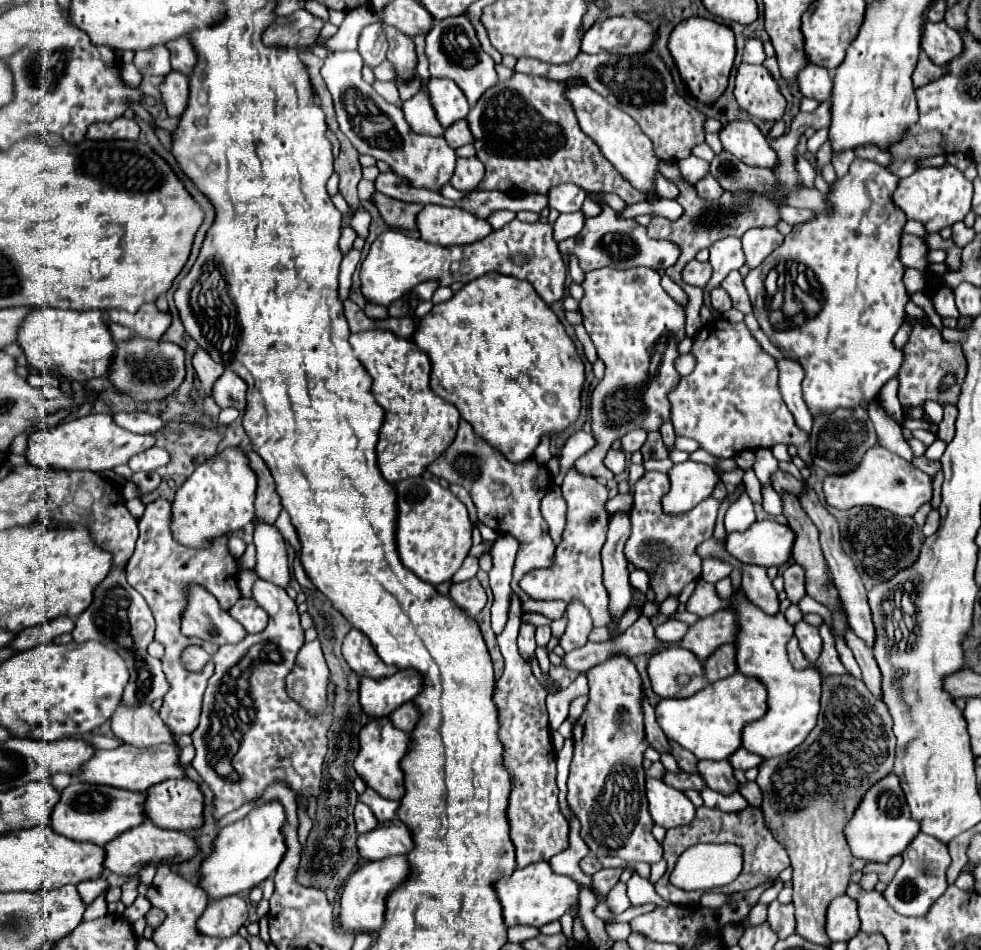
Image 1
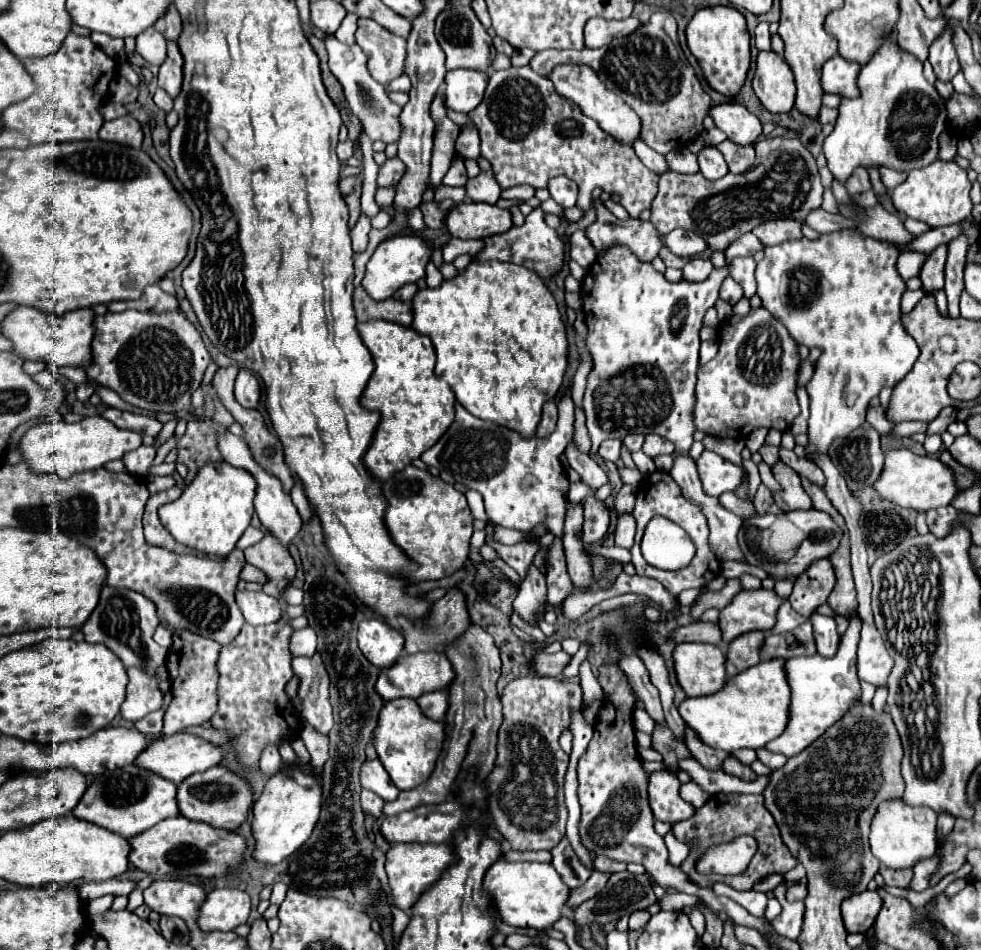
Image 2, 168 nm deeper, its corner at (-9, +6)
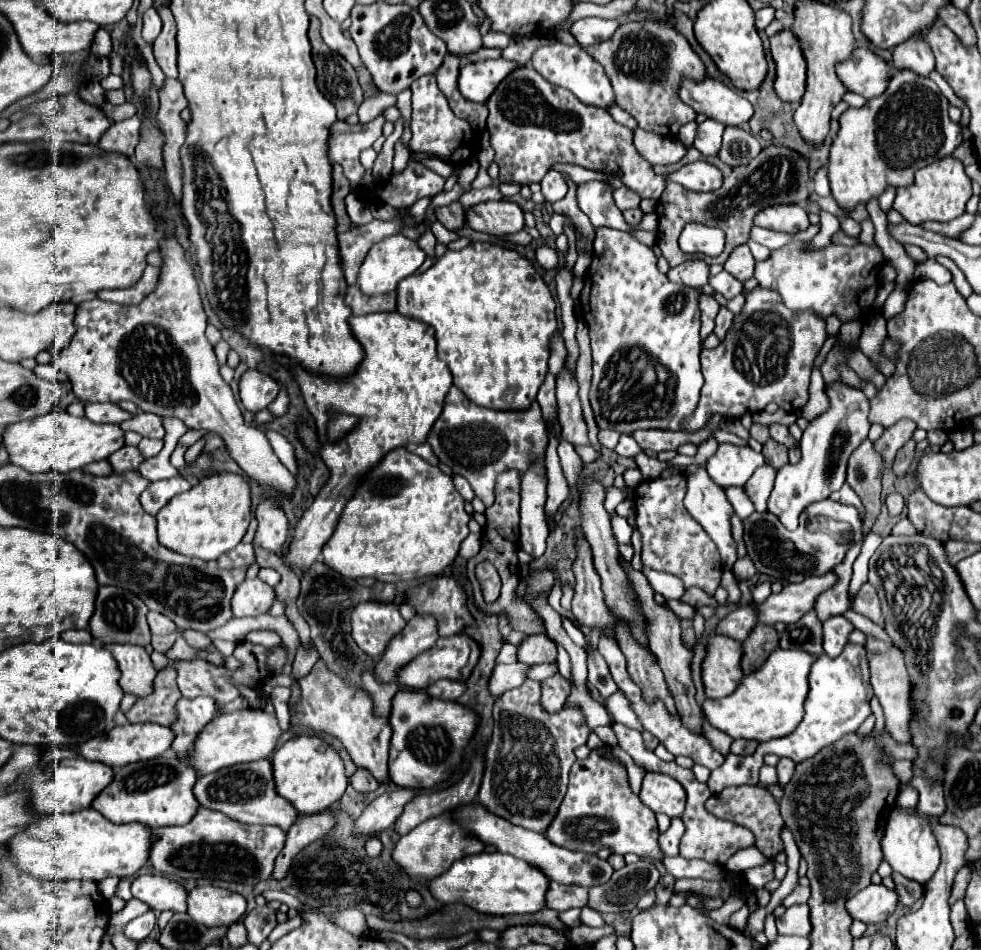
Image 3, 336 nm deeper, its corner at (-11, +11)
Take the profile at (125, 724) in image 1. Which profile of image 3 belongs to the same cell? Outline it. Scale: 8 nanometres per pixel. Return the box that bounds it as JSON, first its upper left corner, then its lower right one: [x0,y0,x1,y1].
[105,644,157,696]

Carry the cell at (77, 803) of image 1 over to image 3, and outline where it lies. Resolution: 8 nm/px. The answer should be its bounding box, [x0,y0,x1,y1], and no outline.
[93,750,199,830]

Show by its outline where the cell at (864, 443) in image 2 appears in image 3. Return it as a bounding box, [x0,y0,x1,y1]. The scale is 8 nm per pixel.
[847,440,881,534]

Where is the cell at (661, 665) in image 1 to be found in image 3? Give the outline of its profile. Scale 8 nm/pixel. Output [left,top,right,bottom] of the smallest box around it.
[703,634,745,698]

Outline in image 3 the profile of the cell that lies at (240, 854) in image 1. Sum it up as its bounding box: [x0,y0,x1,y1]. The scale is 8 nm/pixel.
[273,736,347,814]

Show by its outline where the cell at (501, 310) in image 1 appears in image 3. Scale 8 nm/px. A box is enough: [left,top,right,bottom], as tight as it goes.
[397,242,557,410]

